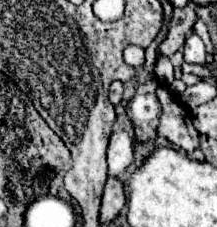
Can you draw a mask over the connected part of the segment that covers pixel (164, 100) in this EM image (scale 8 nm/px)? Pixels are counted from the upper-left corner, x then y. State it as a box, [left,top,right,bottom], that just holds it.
[157,86,199,154]

